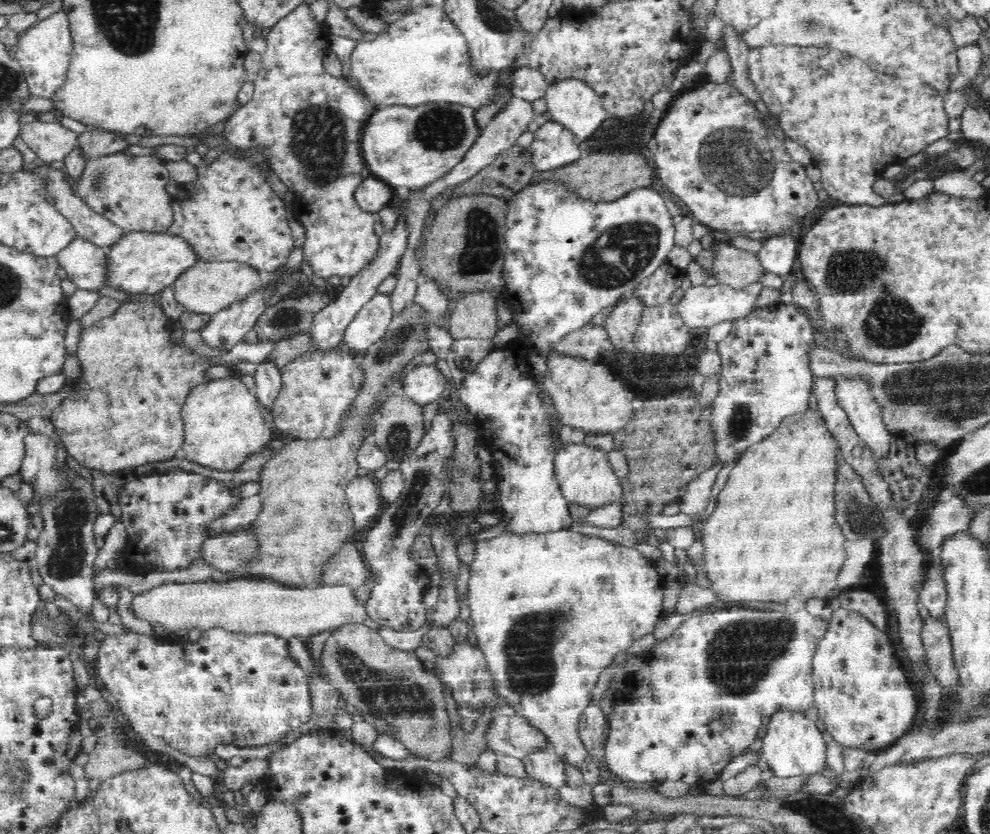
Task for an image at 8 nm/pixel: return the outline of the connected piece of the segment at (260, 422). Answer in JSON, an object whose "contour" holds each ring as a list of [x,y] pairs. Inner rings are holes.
{"contour":[[[214,378],[190,390],[182,405],[184,438],[182,450],[188,461],[200,468],[229,471],[254,451],[272,442],[272,428],[262,417],[256,396],[238,378]]]}

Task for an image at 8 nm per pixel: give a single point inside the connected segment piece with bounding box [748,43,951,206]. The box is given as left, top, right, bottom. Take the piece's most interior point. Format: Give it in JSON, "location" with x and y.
{"location":[846,120]}

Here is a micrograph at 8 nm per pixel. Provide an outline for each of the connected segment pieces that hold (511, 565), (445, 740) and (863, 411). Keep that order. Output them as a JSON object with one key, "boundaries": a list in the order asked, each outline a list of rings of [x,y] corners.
{"boundaries":[[[[569,529],[541,535],[516,536],[503,534],[490,539],[478,540],[476,550],[474,550],[471,575],[467,584],[470,622],[474,629],[473,636],[476,637],[476,646],[480,647],[480,651],[486,658],[488,673],[492,677],[495,694],[498,694],[501,698],[506,698],[506,702],[516,710],[516,714],[523,716],[530,727],[538,729],[546,737],[547,743],[551,744],[551,749],[565,759],[565,763],[576,765],[581,769],[586,762],[588,752],[579,737],[579,716],[591,701],[592,690],[596,686],[598,677],[608,666],[613,664],[615,656],[621,651],[628,650],[635,641],[652,634],[655,623],[664,616],[662,590],[664,581],[664,578],[655,569],[655,562],[644,557],[635,548],[614,546],[603,538],[588,536]]],[[[349,623],[336,628],[336,630],[328,636],[328,640],[326,640],[322,646],[322,654],[320,654],[318,665],[322,670],[322,674],[328,679],[328,681],[330,681],[330,683],[332,683],[332,685],[334,685],[334,687],[339,690],[341,697],[344,698],[346,702],[353,704],[362,715],[363,720],[374,726],[379,731],[379,734],[390,734],[391,736],[394,736],[394,738],[398,738],[398,740],[406,745],[406,748],[408,748],[411,753],[416,753],[416,755],[420,755],[420,757],[432,759],[433,762],[443,760],[443,756],[446,753],[450,753],[453,738],[452,721],[450,720],[449,713],[447,711],[447,707],[450,703],[450,699],[447,696],[447,690],[444,688],[444,685],[440,682],[434,671],[426,670],[423,662],[416,656],[415,652],[395,650],[395,648],[392,648],[385,643],[378,630],[372,630],[372,628],[368,628],[366,624],[362,623]]],[[[834,377],[838,385],[839,401],[846,409],[854,430],[865,440],[876,460],[884,460],[890,454],[891,434],[882,424],[879,406],[870,397],[863,380],[845,380]]]]}

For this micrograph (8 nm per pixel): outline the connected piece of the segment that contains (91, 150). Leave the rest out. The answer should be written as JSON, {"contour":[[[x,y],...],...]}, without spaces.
{"contour":[[[93,127],[79,136],[79,144],[87,160],[98,156],[125,151],[130,147],[126,134],[114,130]]]}

